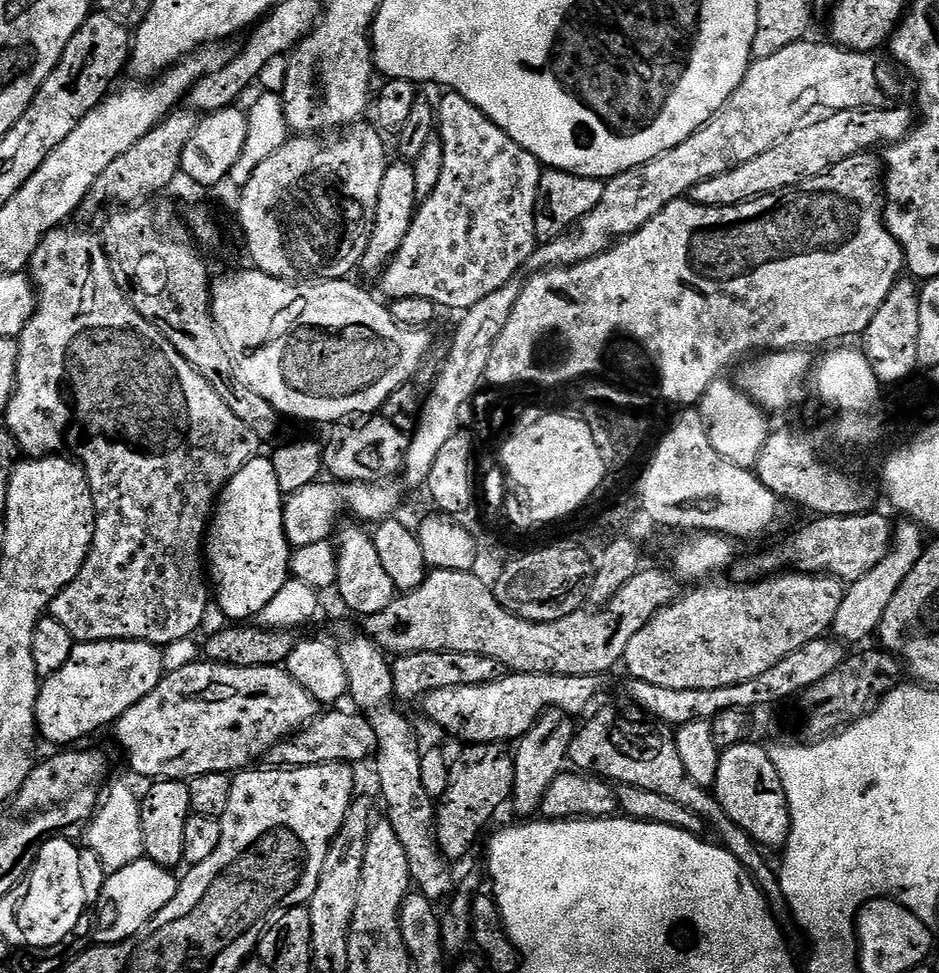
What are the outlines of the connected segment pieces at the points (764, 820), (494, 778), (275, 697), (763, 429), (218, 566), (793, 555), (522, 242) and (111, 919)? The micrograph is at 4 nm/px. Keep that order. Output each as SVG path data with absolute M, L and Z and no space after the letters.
M756 742L739 744L721 751L718 762L718 778L714 785L716 801L726 810L726 814L742 830L752 835L752 839L765 849L783 849L792 829L790 810L786 802L786 790L782 778L768 757L768 748L759 748Z
M470 744L463 749L464 753L462 753L456 761L451 761L448 770L448 785L446 786L443 796L439 797L438 803L436 804L436 841L438 842L441 852L444 853L445 860L449 862L457 862L456 860L462 859L463 856L475 846L476 839L480 836L480 831L491 822L492 815L494 815L503 804L505 807L505 805L511 801L512 791L514 790L514 762L512 760L514 756L509 749L508 752L506 749L507 747L505 747L504 744Z
M197 662L165 674L126 714L115 722L116 740L128 759L128 764L148 782L157 780L192 780L202 774L227 772L235 774L247 769L256 759L267 757L268 751L278 742L295 736L302 728L308 727L318 715L316 700L292 675L280 666L271 668L239 668L229 664Z
M721 378L704 391L698 411L705 428L708 429L708 437L714 450L735 460L739 468L751 469L770 435L769 417L764 410L757 407L750 397L745 396L733 381L731 384L728 378Z
M258 454L220 493L220 499L206 532L206 568L210 573L210 584L214 589L214 602L232 622L248 622L256 618L268 602L290 579L293 547L288 543L284 529L284 502L286 495L279 489L274 466L267 455Z
M879 510L853 516L821 516L813 521L813 524L806 525L801 532L794 533L789 540L784 540L781 544L758 553L757 556L748 556L745 560L737 559L730 568L731 579L741 584L750 584L777 574L803 572L806 576L833 576L835 580L850 585L858 582L858 578L870 574L870 570L874 570L874 566L882 562L882 558L888 553L889 544L892 543L893 527Z
M451 90L438 100L438 135L444 141L442 178L434 194L417 207L416 217L402 246L379 277L380 288L389 301L402 298L426 298L441 309L466 310L474 302L502 290L506 282L517 279L538 247L536 238L536 191L542 165L514 138L510 138L482 110Z
M141 858L130 862L130 866L122 866L122 870L111 873L101 886L100 899L94 905L96 912L96 940L100 946L123 944L146 922L150 922L158 914L158 910L170 906L170 898L174 898L178 883L177 873L170 868L158 866L153 860Z

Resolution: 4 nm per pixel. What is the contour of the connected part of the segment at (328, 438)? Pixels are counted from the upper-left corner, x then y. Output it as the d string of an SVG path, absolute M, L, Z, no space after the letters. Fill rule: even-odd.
M380 414L356 418L351 422L336 422L327 429L322 439L324 472L336 482L388 482L399 477L404 466L404 453L409 437L400 432ZM329 431L329 432L328 432Z

